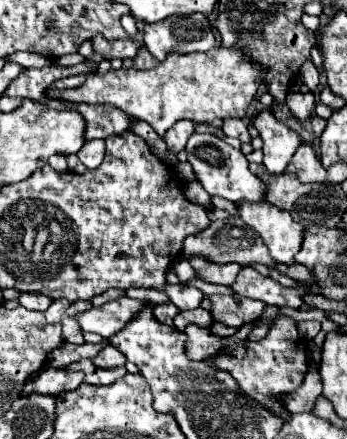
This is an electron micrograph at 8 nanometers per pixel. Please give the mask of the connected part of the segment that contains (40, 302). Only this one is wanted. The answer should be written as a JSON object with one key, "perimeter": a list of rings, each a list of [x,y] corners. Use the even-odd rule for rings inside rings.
{"perimeter":[[[20,294],[20,304],[24,304],[24,302],[28,302],[26,308],[30,308],[30,310],[46,310],[50,300],[40,294]]]}

